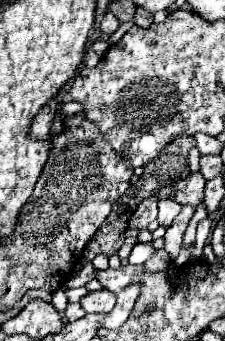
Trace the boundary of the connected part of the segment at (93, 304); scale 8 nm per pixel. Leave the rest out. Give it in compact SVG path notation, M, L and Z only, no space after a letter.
M106 289L90 291L80 299L80 305L86 313L108 313L114 307L114 303L116 303L116 297Z

